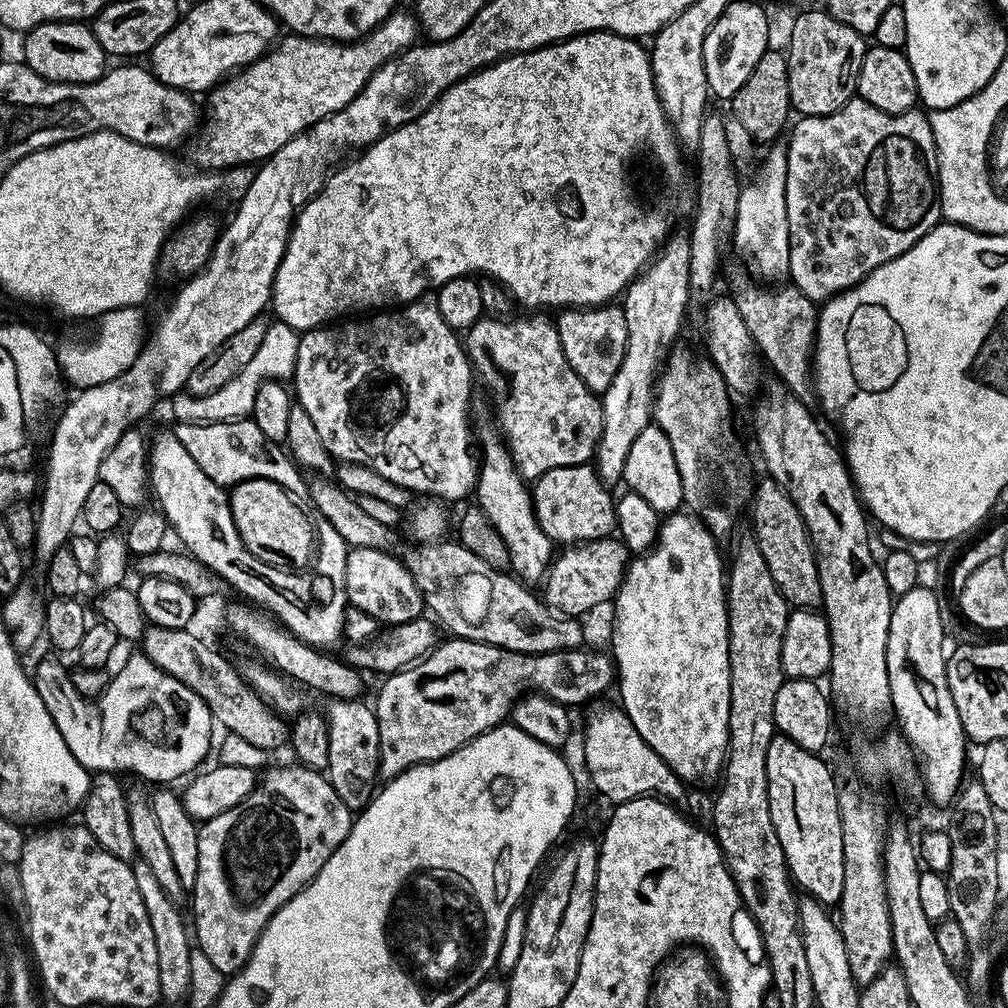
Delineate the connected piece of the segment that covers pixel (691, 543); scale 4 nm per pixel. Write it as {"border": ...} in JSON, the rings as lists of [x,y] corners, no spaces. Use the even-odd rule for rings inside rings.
{"border":[[[684,510],[671,513],[659,525],[655,547],[629,563],[614,597],[616,625],[612,628],[610,655],[616,666],[618,688],[620,684],[619,703],[650,750],[689,785],[719,781],[728,756],[730,654],[726,564],[720,561],[716,544],[717,537],[699,516]]]}

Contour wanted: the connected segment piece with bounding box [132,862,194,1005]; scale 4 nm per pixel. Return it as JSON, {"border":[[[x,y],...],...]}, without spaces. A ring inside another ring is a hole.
{"border":[[[136,862],[132,864],[132,873],[138,882],[138,894],[142,894],[142,906],[150,918],[150,927],[154,929],[154,946],[158,949],[158,982],[160,983],[160,1000],[168,1004],[183,1005],[188,999],[190,990],[190,954],[194,951],[190,943],[190,928],[176,910],[177,901],[172,900],[158,886],[150,866]],[[189,944],[189,945],[188,945]]]}

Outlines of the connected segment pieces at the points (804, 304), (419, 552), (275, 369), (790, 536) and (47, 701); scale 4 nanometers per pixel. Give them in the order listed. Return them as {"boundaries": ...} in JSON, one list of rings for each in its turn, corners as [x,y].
{"boundaries":[[[[744,276],[738,277],[736,284],[734,299],[759,355],[776,371],[775,379],[783,384],[788,392],[794,394],[794,398],[798,398],[803,404],[811,405],[816,400],[813,360],[816,347],[817,305],[795,286],[771,292],[768,288],[748,284]]],[[[420,542],[417,548],[408,548],[402,555],[403,564],[414,578],[418,590],[424,595],[427,611],[441,625],[449,628],[453,637],[461,640],[477,640],[483,644],[493,644],[511,652],[525,652],[531,656],[541,656],[547,652],[563,652],[570,648],[579,648],[585,643],[584,632],[580,629],[579,619],[563,615],[544,603],[539,595],[531,592],[515,575],[507,571],[499,572],[486,562],[481,562],[470,550],[458,542]]],[[[279,322],[269,323],[266,334],[262,338],[262,346],[258,346],[254,358],[242,367],[241,372],[230,378],[224,386],[205,396],[176,394],[171,397],[172,412],[180,422],[195,422],[197,424],[217,424],[223,420],[243,420],[251,417],[254,410],[254,394],[258,394],[267,380],[277,382],[291,381],[296,363],[298,362],[298,342],[301,333],[296,329]]],[[[763,478],[756,484],[756,492],[751,493],[750,508],[752,504],[752,528],[751,531],[758,542],[758,550],[762,550],[762,558],[766,558],[766,566],[778,586],[778,590],[788,599],[789,605],[793,609],[807,608],[815,609],[821,603],[820,598],[820,579],[818,578],[818,566],[816,565],[816,552],[812,549],[812,542],[808,538],[808,531],[804,525],[802,514],[798,514],[798,506],[774,482],[771,478]]],[[[143,654],[130,657],[121,666],[120,673],[111,677],[112,712],[99,708],[96,705],[99,703],[95,699],[78,694],[78,690],[74,690],[72,685],[69,669],[64,669],[56,660],[37,662],[34,683],[38,690],[38,698],[42,698],[42,703],[46,705],[46,714],[54,718],[54,726],[58,726],[58,734],[62,734],[62,742],[66,742],[70,754],[74,754],[76,761],[83,768],[87,768],[89,773],[133,772],[144,780],[153,780],[153,785],[164,786],[172,782],[168,780],[195,773],[201,767],[199,764],[208,756],[214,721],[206,702],[202,702],[202,698],[198,698],[198,694],[194,694],[190,686],[178,682],[170,674],[154,666],[154,662],[147,660]]]]}

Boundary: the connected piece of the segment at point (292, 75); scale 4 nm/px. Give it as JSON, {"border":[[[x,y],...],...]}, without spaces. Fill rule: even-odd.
{"border":[[[393,10],[391,14],[379,25],[373,32],[367,32],[355,42],[341,42],[338,40],[321,40],[315,36],[297,36],[295,34],[285,35],[284,45],[273,47],[271,50],[259,56],[252,64],[247,64],[232,73],[227,80],[216,85],[211,92],[207,93],[208,100],[208,121],[203,121],[202,127],[199,129],[198,135],[195,137],[196,145],[192,148],[192,156],[197,160],[199,167],[204,170],[216,170],[212,168],[232,168],[235,164],[252,164],[263,162],[269,156],[273,156],[278,150],[282,150],[282,146],[286,146],[286,142],[290,142],[290,138],[294,138],[300,132],[305,132],[310,126],[314,126],[318,122],[322,122],[322,118],[326,118],[330,114],[334,114],[338,110],[342,110],[342,106],[346,106],[354,100],[354,98],[362,90],[362,86],[366,86],[366,82],[375,72],[386,62],[390,62],[395,56],[401,56],[408,48],[413,47],[417,43],[418,37],[421,35],[420,25],[417,24],[415,15],[411,11],[400,12],[401,10]]]}

